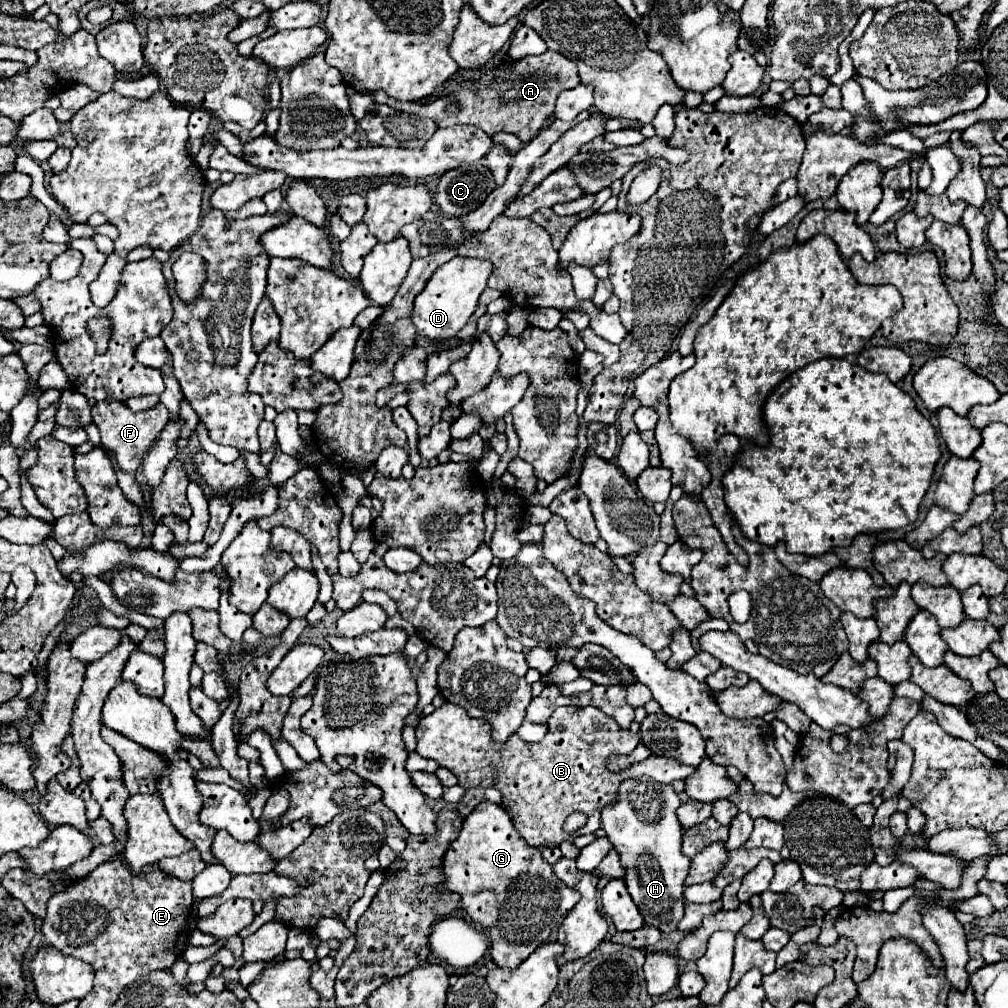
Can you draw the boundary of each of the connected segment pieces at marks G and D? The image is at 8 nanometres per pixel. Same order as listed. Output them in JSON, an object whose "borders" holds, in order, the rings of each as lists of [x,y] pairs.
{"borders":[[[[491,801],[479,803],[471,811],[471,815],[463,819],[459,839],[451,843],[447,855],[443,857],[443,873],[445,887],[461,895],[461,903],[467,915],[473,919],[473,923],[481,925],[485,935],[489,937],[489,955],[499,967],[515,969],[551,935],[551,931],[563,921],[567,911],[579,901],[579,895],[555,877],[553,867],[543,859],[539,849],[531,849],[519,835],[519,831],[515,831],[515,825],[511,823],[507,811]]],[[[455,257],[449,263],[437,267],[433,277],[427,281],[425,289],[415,297],[413,309],[413,325],[419,335],[427,339],[451,339],[455,337],[477,307],[477,299],[487,287],[487,279],[491,275],[491,263],[469,257]]]]}

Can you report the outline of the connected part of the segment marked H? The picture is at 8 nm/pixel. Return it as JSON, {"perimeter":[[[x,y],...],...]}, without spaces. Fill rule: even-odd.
{"perimeter":[[[649,775],[625,779],[619,785],[615,803],[601,811],[601,827],[605,829],[613,849],[625,867],[625,885],[639,907],[647,925],[657,925],[663,933],[675,931],[683,917],[683,881],[689,875],[691,859],[683,855],[683,827],[675,815],[681,805],[673,785],[655,783]]]}

